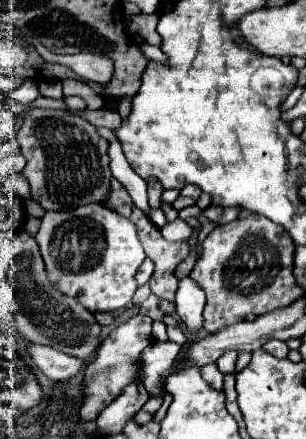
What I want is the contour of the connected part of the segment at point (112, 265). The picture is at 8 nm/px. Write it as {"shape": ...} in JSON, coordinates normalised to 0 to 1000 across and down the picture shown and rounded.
{"shape":[[[288,462],[248,481],[157,481],[137,494],[118,549],[163,636],[190,636],[196,663],[242,672],[294,708],[353,713],[431,690],[431,672],[451,658],[438,631],[477,581],[425,499],[327,462]]]}

